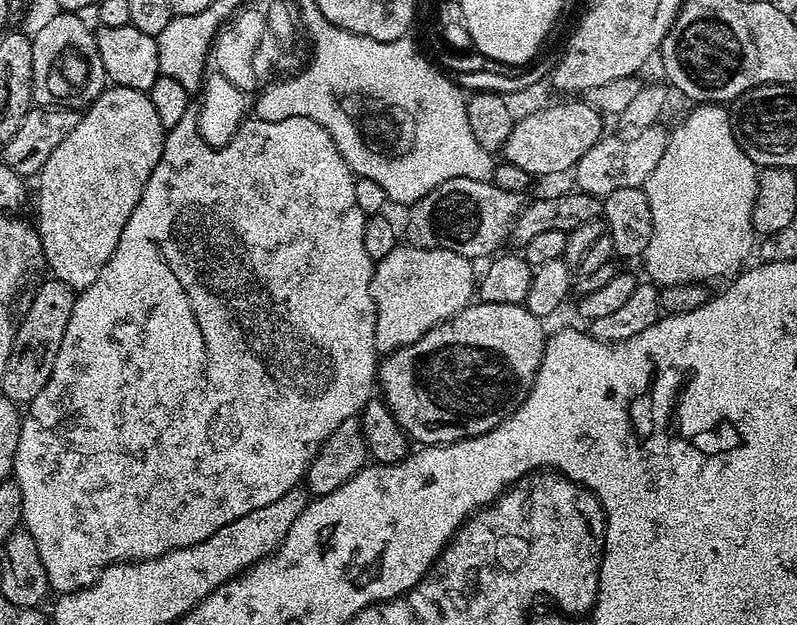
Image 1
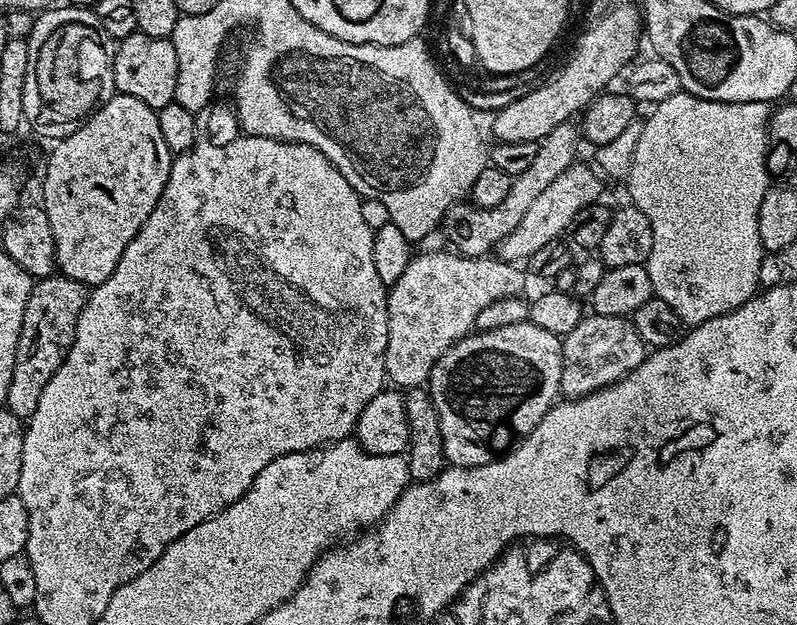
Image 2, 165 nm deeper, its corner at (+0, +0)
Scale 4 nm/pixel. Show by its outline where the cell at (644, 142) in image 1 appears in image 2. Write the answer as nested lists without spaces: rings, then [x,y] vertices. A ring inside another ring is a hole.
[[[583,162],[571,164],[566,170],[562,170],[562,174],[558,174],[558,178],[554,178],[554,182],[550,182],[550,186],[546,186],[546,190],[542,190],[539,198],[527,208],[522,222],[518,222],[518,226],[514,226],[514,230],[500,243],[499,259],[509,262],[527,262],[540,247],[546,246],[546,242],[561,239],[571,229],[572,219],[574,214],[578,214],[578,210],[595,204],[601,199],[601,173],[591,163],[588,164]]]

